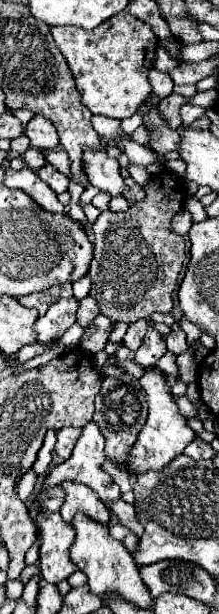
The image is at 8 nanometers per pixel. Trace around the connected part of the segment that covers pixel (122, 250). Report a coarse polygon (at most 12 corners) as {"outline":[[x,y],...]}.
{"outline":[[170,171],[92,225],[92,291],[131,324],[170,313],[186,253]]}

